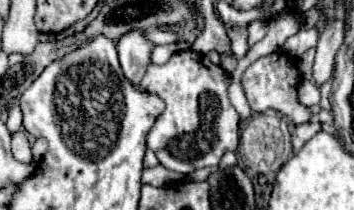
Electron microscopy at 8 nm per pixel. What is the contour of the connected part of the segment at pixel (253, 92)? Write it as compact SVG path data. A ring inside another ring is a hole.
M274 52L274 54L268 54L264 58L258 58L256 62L246 68L242 84L244 84L244 92L246 92L246 98L248 98L252 112L264 112L264 110L272 108L272 110L282 112L288 118L292 118L292 122L296 126L304 124L312 118L312 112L298 102L296 90L300 84L300 72L296 70L294 62L284 52Z

